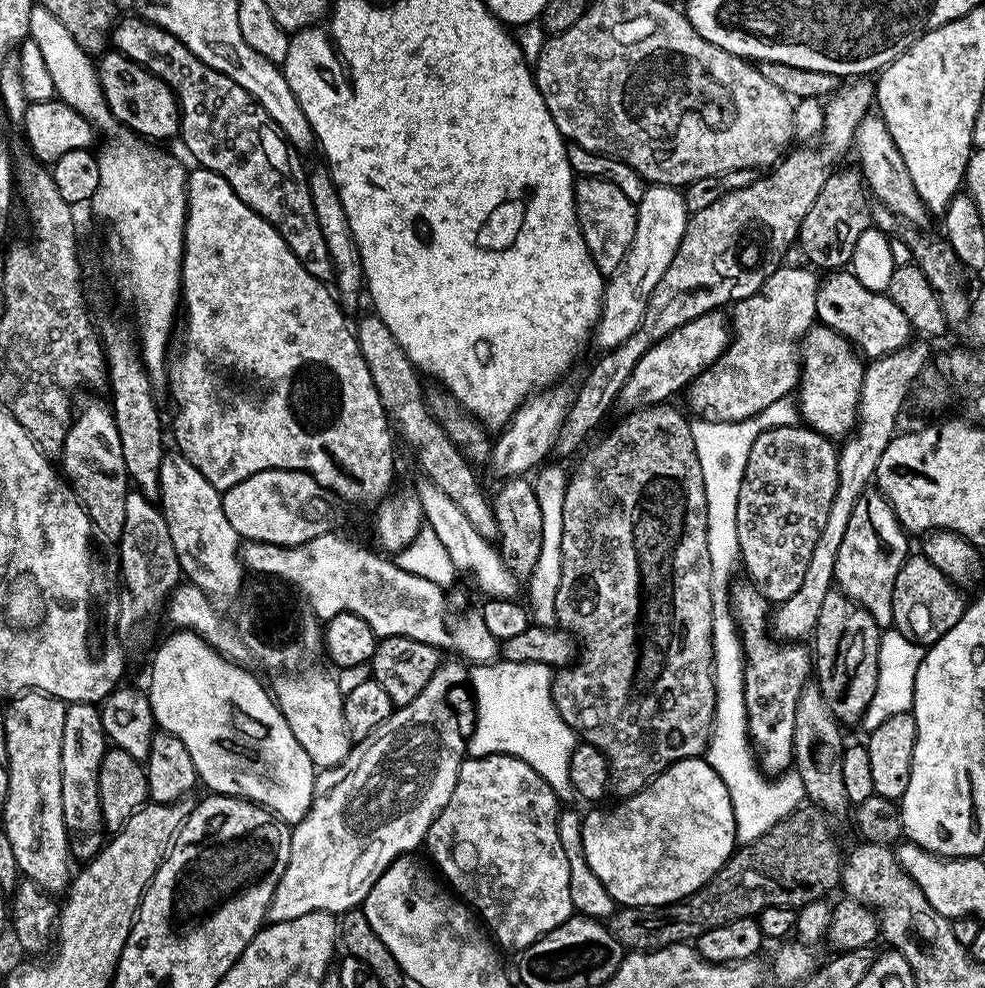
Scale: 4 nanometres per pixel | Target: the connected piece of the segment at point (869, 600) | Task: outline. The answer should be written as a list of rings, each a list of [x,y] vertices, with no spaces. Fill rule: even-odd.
[[[868,490],[860,496],[850,514],[849,526],[843,535],[842,544],[838,549],[835,574],[835,587],[845,592],[854,602],[861,604],[881,626],[892,624],[894,618],[894,582],[898,578],[898,570],[902,570],[905,560],[910,555],[908,549],[909,533],[900,525],[899,518],[888,505],[888,499],[878,490]]]

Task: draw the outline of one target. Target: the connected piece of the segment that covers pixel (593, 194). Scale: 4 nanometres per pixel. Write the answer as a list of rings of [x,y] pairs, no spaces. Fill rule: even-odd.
[[[593,176],[579,177],[573,183],[572,189],[582,238],[590,250],[593,262],[598,266],[600,275],[611,278],[620,268],[629,246],[634,242],[637,201],[626,198],[626,194],[622,194],[622,190],[614,186],[614,182],[606,182]]]

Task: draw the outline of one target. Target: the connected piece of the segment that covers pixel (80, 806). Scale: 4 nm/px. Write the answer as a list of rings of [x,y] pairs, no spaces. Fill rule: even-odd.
[[[68,704],[65,725],[62,730],[62,818],[68,827],[71,855],[75,859],[77,856],[80,862],[87,862],[98,855],[106,843],[98,774],[110,741],[104,733],[100,709],[95,704]]]

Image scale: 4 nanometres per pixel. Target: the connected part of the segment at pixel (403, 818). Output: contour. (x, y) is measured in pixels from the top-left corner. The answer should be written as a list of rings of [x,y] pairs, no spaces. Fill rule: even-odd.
[[[445,659],[441,663],[440,669],[434,674],[434,678],[430,678],[430,682],[426,682],[426,690],[422,690],[422,694],[418,694],[418,698],[414,698],[414,702],[393,710],[390,718],[386,718],[386,722],[382,722],[382,726],[378,726],[378,730],[374,730],[366,739],[356,740],[352,751],[344,761],[332,768],[321,768],[317,771],[312,805],[306,818],[302,818],[302,822],[298,822],[292,828],[290,862],[274,890],[274,898],[268,907],[268,920],[271,923],[277,924],[278,922],[286,922],[290,918],[302,918],[302,914],[310,914],[311,912],[343,914],[350,911],[351,908],[360,908],[366,894],[370,894],[378,877],[400,856],[415,853],[417,851],[415,848],[419,844],[421,847],[427,841],[430,826],[435,822],[438,813],[444,809],[446,802],[450,802],[450,794],[454,794],[460,765],[466,756],[466,736],[465,733],[459,732],[460,724],[456,721],[451,706],[448,705],[448,695],[451,694],[452,688],[458,687],[463,680],[465,683],[469,679],[470,672],[467,667],[463,668],[465,665],[459,659],[456,660]]]

